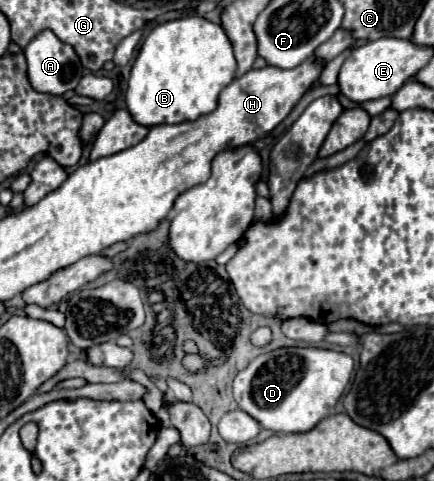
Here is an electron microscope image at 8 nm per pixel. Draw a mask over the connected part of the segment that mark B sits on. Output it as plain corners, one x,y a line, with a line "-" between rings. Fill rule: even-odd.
184,17
162,23
146,37
130,73
126,105
132,119
144,127
196,121
216,109
220,91
234,79
232,45
218,23

